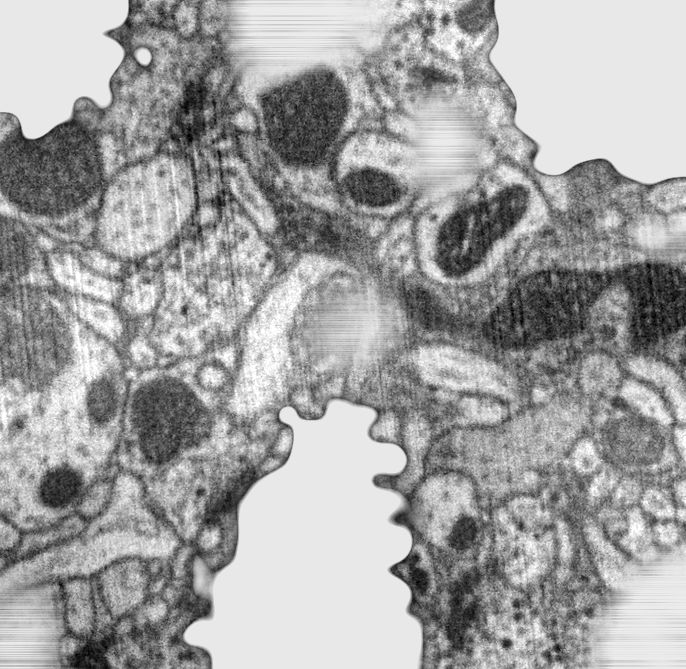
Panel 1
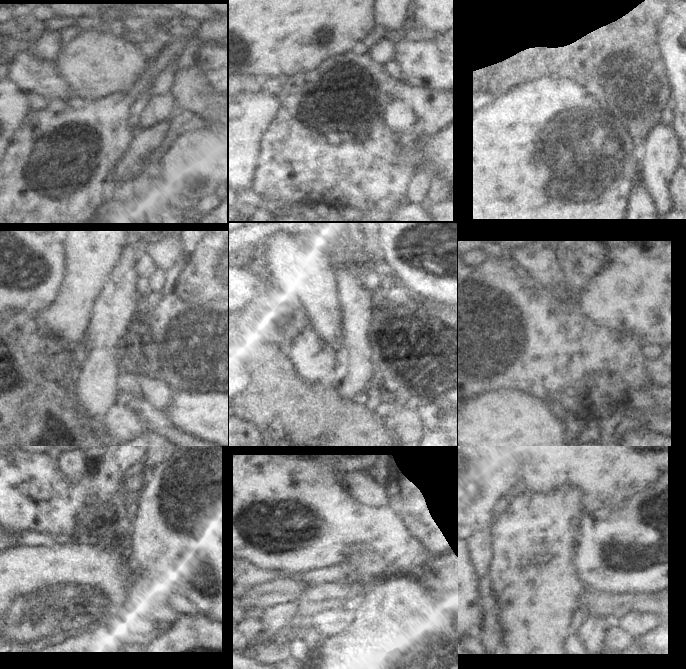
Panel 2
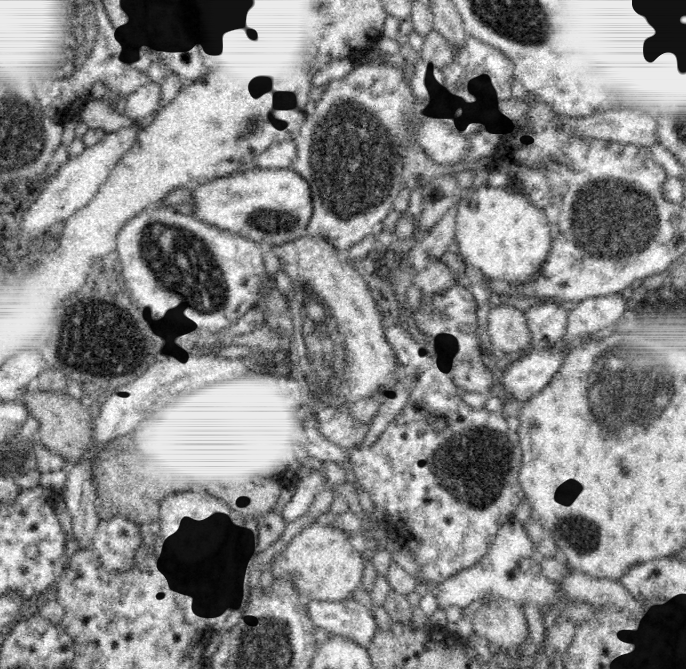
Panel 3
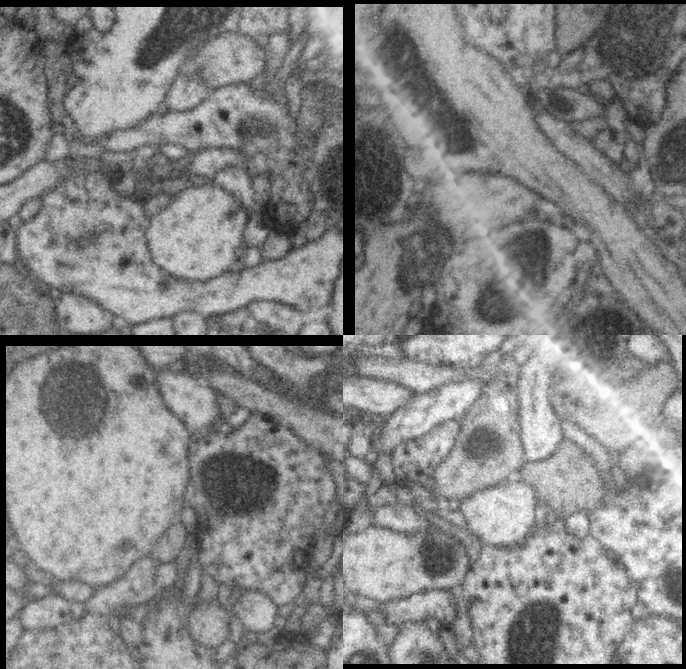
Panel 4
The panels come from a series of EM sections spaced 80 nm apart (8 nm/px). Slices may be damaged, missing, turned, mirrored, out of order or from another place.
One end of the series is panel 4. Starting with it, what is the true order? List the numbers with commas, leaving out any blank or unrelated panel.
4, 3, 2, 1

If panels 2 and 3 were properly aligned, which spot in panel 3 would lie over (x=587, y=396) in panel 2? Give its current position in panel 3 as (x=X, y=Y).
(x=503, y=156)

